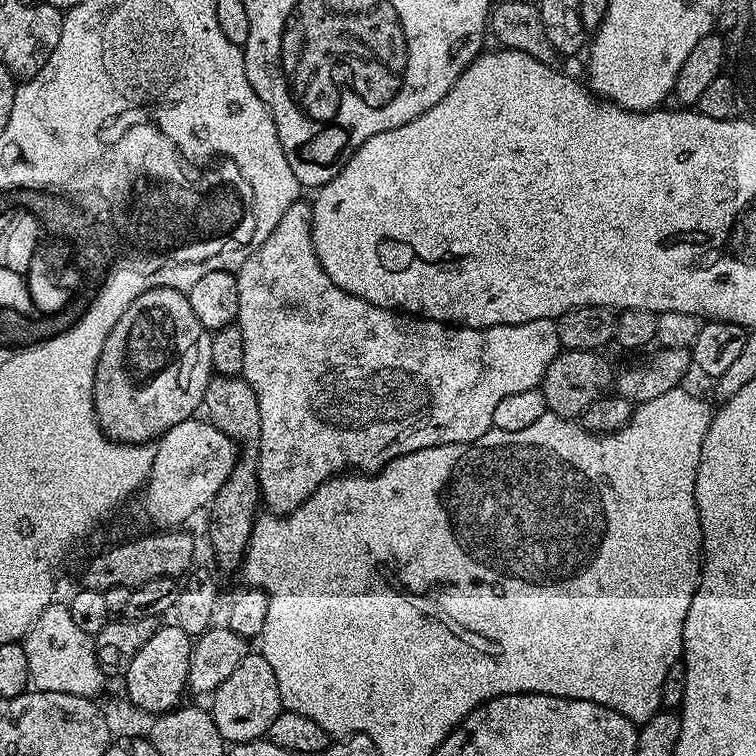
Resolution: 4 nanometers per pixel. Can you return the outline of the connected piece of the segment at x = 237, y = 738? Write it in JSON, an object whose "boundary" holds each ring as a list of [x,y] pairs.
{"boundary":[[[249,654],[242,658],[242,662],[230,673],[230,678],[226,678],[226,682],[211,693],[211,700],[214,726],[218,726],[218,734],[222,734],[229,745],[267,737],[270,722],[274,722],[282,710],[278,678],[274,678],[274,670],[270,670],[270,662],[266,662],[263,654]]]}

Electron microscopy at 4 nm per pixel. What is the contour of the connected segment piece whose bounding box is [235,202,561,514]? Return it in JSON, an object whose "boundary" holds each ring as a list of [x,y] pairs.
{"boundary":[[[295,202],[282,214],[278,226],[274,227],[268,237],[256,245],[241,262],[236,272],[238,282],[238,314],[235,323],[242,330],[242,346],[246,346],[246,355],[242,357],[244,371],[242,379],[254,390],[258,398],[258,414],[260,415],[260,499],[263,507],[272,514],[293,512],[318,486],[322,486],[334,476],[355,470],[360,474],[379,472],[396,456],[405,456],[418,450],[426,450],[430,446],[446,446],[447,444],[469,444],[492,428],[494,406],[502,402],[510,394],[518,394],[518,390],[540,388],[544,382],[544,374],[550,362],[560,351],[560,339],[555,321],[538,319],[521,324],[503,324],[489,328],[461,328],[449,326],[439,320],[421,320],[419,316],[409,316],[391,308],[374,306],[330,282],[330,274],[322,270],[318,262],[318,254],[312,241],[312,205],[308,202]]]}

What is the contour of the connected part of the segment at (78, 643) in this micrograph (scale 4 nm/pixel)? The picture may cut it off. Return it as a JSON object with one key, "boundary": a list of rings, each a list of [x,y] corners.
{"boundary":[[[67,603],[48,604],[46,610],[38,614],[38,622],[30,626],[22,643],[26,650],[26,662],[30,666],[30,684],[35,691],[99,697],[106,677],[98,666],[96,641],[74,623],[74,618],[70,618]]]}

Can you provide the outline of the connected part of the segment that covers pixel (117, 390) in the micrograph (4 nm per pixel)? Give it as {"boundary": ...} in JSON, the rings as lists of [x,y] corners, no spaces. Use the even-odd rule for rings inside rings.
{"boundary":[[[164,286],[149,287],[126,306],[98,358],[92,410],[100,431],[118,444],[159,441],[178,422],[193,419],[201,411],[206,386],[214,375],[209,329],[198,322],[181,289],[160,287]]]}

